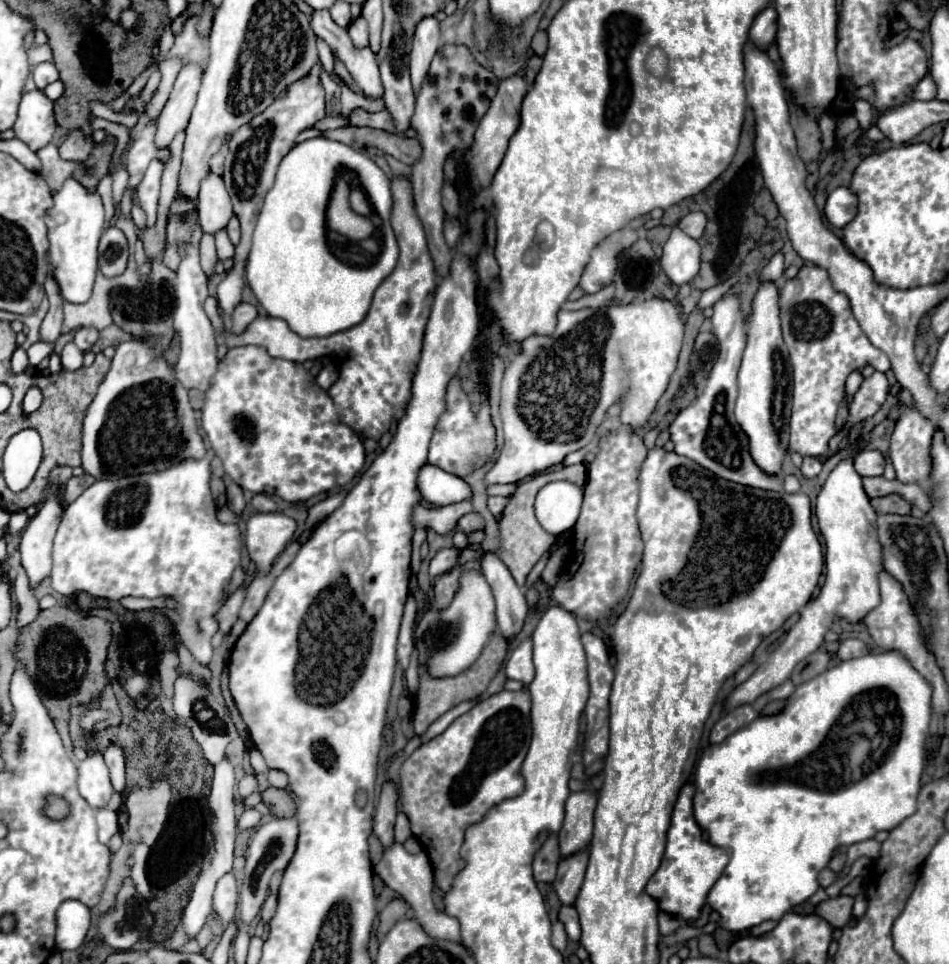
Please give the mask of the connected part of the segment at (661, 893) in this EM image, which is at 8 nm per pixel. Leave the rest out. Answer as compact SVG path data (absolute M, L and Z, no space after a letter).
M686 783L680 789L672 813L672 825L668 829L668 841L662 863L646 885L648 895L652 895L658 901L660 909L670 915L680 915L680 919L696 919L700 915L700 909L706 901L710 887L718 881L728 863L728 855L724 849L704 841L702 831L692 813L692 797L694 797L694 785Z

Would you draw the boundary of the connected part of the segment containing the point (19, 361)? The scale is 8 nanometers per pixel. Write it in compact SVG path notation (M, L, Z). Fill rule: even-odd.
M18 347L14 351L14 355L12 355L12 371L14 373L22 373L26 369L28 369L28 353L26 353L26 349Z

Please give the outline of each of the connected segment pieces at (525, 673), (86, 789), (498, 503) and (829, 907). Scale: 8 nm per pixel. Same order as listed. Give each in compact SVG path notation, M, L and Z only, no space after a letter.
M528 638L514 647L514 651L510 653L510 657L506 659L506 665L504 665L504 673L508 679L516 679L524 685L533 681L532 644L532 639Z
M100 753L88 755L88 759L78 763L78 791L94 809L108 805L114 789Z
M488 497L488 509L490 509L490 513L494 517L500 517L508 501L510 501L508 497Z
M834 897L834 899L826 899L820 905L816 905L816 915L820 915L822 919L826 919L834 929L844 927L850 917L852 917L852 897Z

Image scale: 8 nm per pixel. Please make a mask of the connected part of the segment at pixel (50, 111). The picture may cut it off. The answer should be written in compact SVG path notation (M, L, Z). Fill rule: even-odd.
M39 89L24 93L14 131L16 137L24 141L32 151L48 145L56 133L54 101L50 101Z

